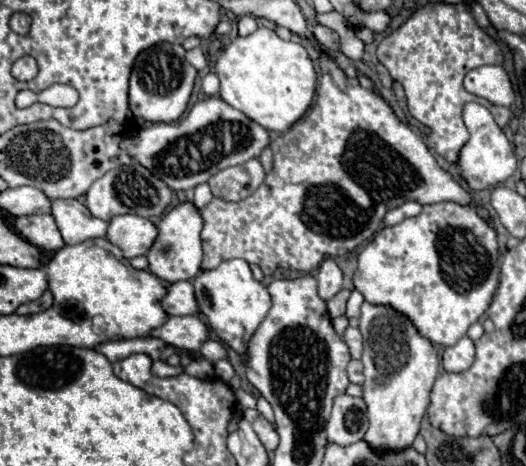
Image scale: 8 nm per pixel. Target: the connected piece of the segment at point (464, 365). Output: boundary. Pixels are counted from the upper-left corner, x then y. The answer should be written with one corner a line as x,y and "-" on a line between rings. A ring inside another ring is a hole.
464,336
458,344
448,346
442,354
442,366
446,372
464,372
472,366
474,360
474,342

